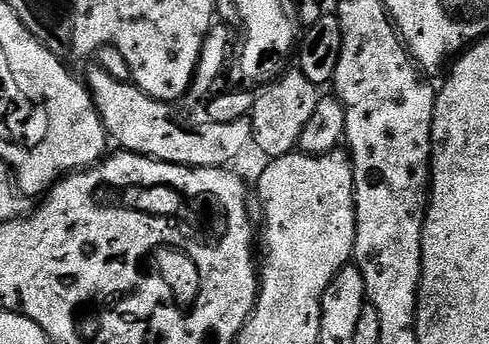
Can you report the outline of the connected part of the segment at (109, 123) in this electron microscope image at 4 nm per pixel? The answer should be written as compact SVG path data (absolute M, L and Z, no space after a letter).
M90 67L87 87L93 97L93 105L101 115L108 139L113 140L124 151L150 156L168 164L182 164L188 168L223 168L232 165L232 160L245 148L241 136L233 136L233 124L204 122L198 128L180 124L173 113L174 105L164 100L154 100L136 83L111 78L107 70Z

